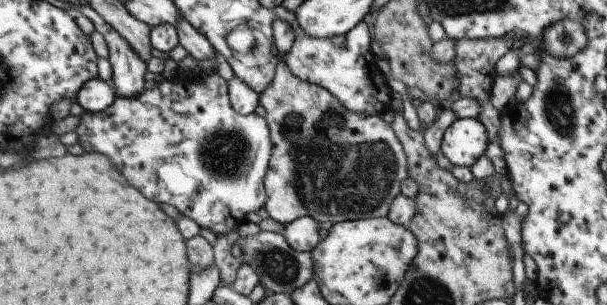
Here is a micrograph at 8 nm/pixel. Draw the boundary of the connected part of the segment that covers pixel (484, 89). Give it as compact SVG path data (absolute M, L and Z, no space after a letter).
M512 36L471 40L462 38L459 40L455 40L455 56L452 61L453 66L457 69L457 81L459 83L456 89L456 96L462 98L474 98L478 100L478 103L481 105L481 108L476 119L485 127L487 133L487 141L489 141L490 143L494 143L494 141L497 141L497 131L499 130L500 125L500 113L497 112L494 107L492 107L492 104L489 100L489 89L496 75L494 72L493 65L494 63L496 63L497 59L500 59L500 57L502 57L502 55L504 55L504 53L506 53L510 49L512 40Z

